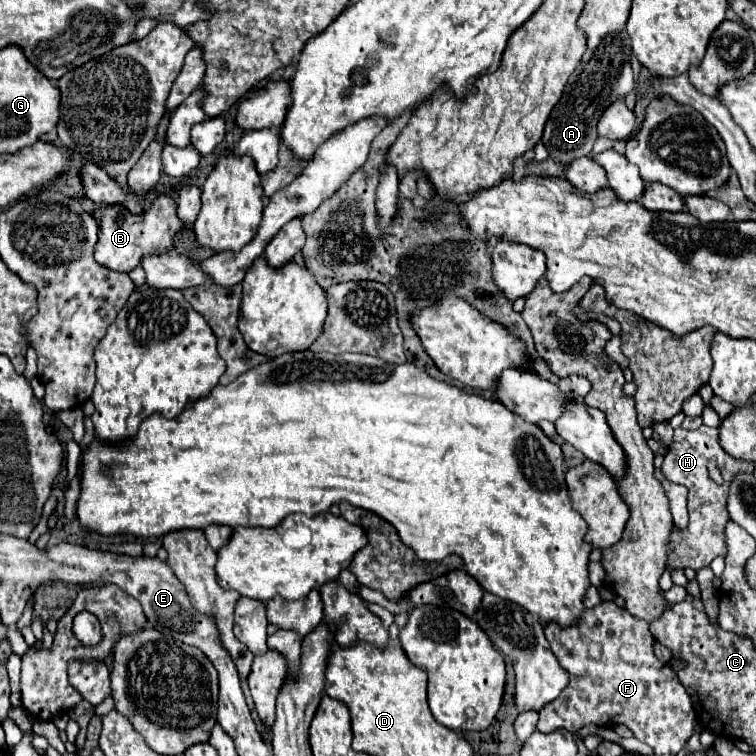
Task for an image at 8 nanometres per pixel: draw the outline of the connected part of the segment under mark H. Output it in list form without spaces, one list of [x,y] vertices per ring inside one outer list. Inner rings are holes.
[[[702,425],[700,429],[688,431],[678,427],[674,431],[674,439],[664,455],[662,463],[662,473],[668,477],[672,483],[680,483],[688,489],[688,527],[682,529],[672,529],[670,531],[670,541],[668,541],[668,569],[684,569],[690,567],[698,571],[700,567],[710,565],[710,561],[718,555],[726,555],[726,539],[724,539],[724,527],[728,523],[728,511],[726,511],[726,499],[728,499],[728,481],[740,471],[752,471],[754,465],[742,459],[730,457],[718,443],[720,429],[718,427],[706,427]],[[708,461],[716,461],[720,473],[722,473],[722,485],[714,483],[708,475]]]

